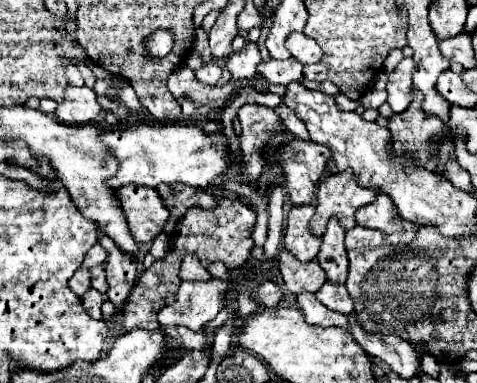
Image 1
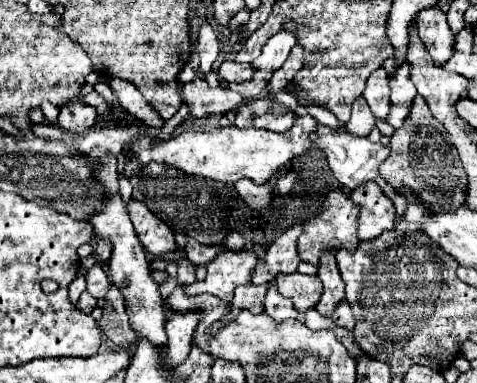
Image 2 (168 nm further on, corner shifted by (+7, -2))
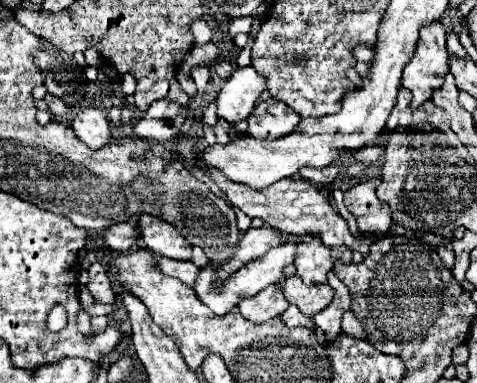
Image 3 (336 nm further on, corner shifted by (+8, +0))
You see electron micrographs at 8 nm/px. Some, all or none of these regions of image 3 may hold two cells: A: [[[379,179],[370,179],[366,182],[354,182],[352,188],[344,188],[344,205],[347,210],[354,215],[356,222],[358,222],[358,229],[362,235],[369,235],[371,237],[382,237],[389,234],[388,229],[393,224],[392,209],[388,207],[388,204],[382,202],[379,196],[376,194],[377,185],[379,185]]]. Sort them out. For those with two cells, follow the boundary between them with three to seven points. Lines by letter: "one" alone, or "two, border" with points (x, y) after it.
A: one

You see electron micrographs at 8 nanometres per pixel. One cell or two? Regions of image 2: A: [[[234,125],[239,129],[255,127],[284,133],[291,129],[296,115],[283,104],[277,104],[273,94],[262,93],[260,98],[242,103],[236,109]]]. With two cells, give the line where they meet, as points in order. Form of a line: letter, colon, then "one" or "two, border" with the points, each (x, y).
A: one

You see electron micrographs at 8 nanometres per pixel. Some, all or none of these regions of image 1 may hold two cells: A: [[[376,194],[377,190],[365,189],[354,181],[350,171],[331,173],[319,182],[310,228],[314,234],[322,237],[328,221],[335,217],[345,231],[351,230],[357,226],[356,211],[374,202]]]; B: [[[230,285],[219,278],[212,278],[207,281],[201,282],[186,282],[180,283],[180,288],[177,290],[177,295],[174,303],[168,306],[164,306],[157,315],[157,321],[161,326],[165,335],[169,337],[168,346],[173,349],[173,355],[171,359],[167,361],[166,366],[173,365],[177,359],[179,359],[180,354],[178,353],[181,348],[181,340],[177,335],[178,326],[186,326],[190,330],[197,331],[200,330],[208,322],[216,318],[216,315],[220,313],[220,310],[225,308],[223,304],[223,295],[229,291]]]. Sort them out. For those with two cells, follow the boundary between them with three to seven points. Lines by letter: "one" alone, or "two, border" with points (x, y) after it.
A: one
B: one

